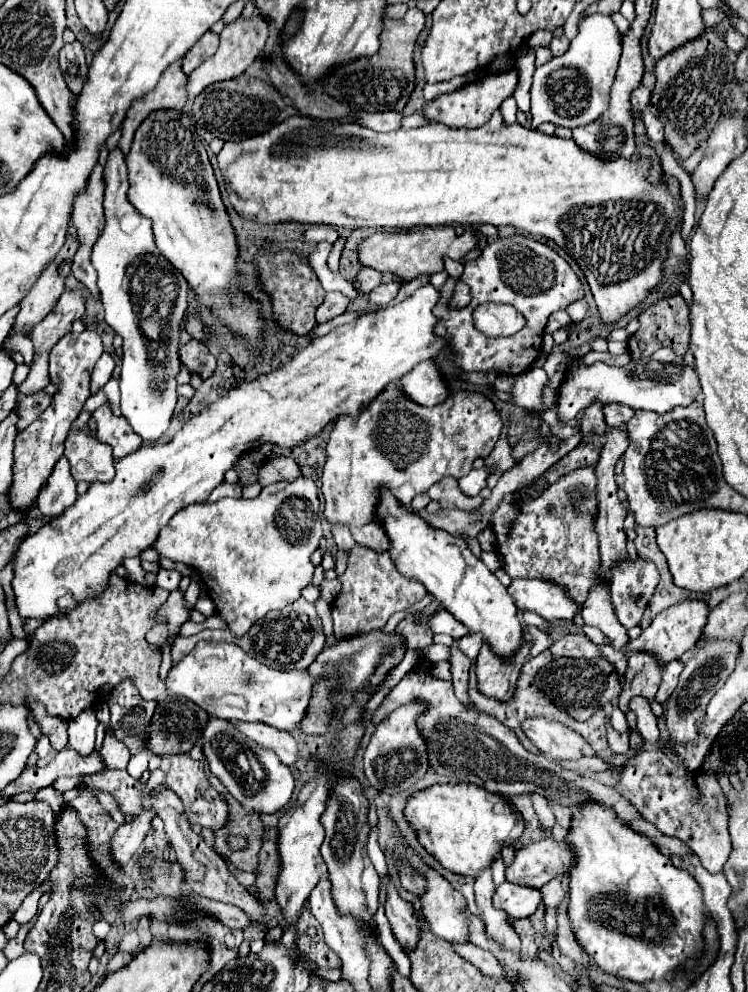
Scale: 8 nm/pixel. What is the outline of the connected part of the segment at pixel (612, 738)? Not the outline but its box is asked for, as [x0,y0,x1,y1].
[607,725,629,753]

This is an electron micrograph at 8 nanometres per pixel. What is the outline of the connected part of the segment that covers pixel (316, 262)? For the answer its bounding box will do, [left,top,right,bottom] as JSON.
[309,243,333,277]

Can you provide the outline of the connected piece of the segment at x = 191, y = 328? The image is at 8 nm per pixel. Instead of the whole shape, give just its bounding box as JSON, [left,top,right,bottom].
[187,315,203,341]

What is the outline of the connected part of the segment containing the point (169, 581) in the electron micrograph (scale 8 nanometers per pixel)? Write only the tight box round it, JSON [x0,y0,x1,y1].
[155,568,180,592]

